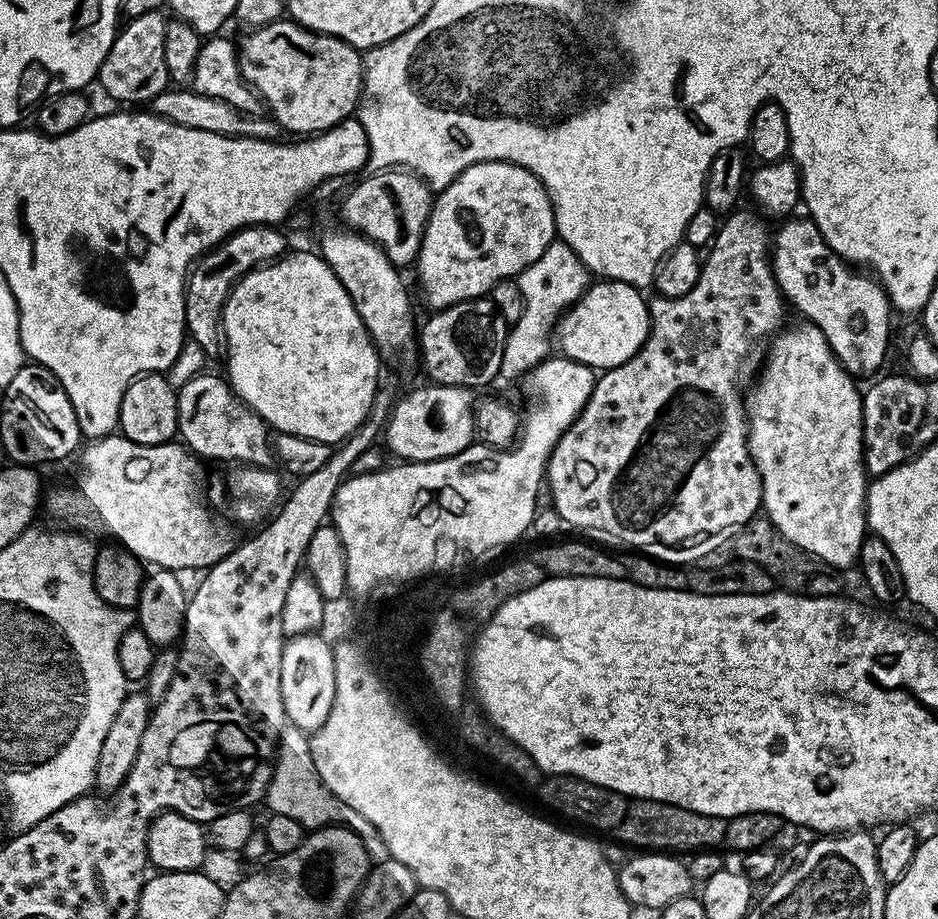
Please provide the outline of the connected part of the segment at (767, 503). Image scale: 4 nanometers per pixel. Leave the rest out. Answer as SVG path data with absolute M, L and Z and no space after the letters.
M799 322L793 328L785 327L771 337L768 348L768 361L760 372L760 381L752 388L752 393L746 396L746 415L748 418L748 454L760 475L762 486L762 512L772 525L794 546L806 550L811 556L817 556L831 568L845 570L860 559L860 547L866 535L866 469L864 467L864 402L861 389L856 389L857 381L838 362L832 353L830 342L818 330L818 326L807 322Z

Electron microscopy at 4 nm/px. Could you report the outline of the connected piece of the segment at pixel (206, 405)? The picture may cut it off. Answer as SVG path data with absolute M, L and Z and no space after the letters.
M210 372L200 373L177 389L176 400L177 433L185 447L197 457L251 467L269 467L273 463L274 453L267 424L236 395L225 377Z

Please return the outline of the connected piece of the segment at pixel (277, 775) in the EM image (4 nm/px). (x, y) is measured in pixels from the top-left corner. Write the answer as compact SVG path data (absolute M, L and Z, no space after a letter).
M285 727L274 757L272 780L268 783L267 811L286 814L286 818L294 818L294 822L298 822L305 830L333 826L348 828L362 838L368 859L372 864L386 862L390 857L378 830L374 830L374 826L370 826L370 822L366 822L366 818L362 818L362 814L358 814L358 810L346 806L346 802L342 802L334 794L330 794L330 790L322 782L322 778L318 778L318 770L314 770L314 758L310 754L309 739L309 733L304 732L301 728Z

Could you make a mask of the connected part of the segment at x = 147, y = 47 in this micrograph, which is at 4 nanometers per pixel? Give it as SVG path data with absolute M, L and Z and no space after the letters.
M163 11L147 12L133 16L128 25L116 33L98 73L98 84L112 100L121 100L124 106L140 106L151 102L169 87L170 79L165 61L165 35L168 20Z

